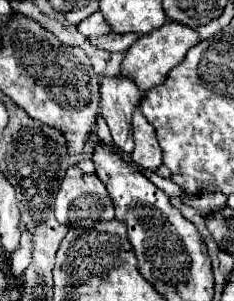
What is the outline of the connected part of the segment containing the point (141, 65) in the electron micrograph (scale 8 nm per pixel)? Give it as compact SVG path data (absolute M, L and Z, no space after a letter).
M165 22L159 30L155 30L151 34L143 34L135 40L135 44L129 48L129 52L125 54L125 58L121 62L121 76L133 80L139 90L147 92L153 86L163 84L167 80L169 70L175 68L177 64L181 64L187 50L191 46L195 46L197 42L199 42L199 36L193 28L187 28L183 24L175 24L175 22Z

